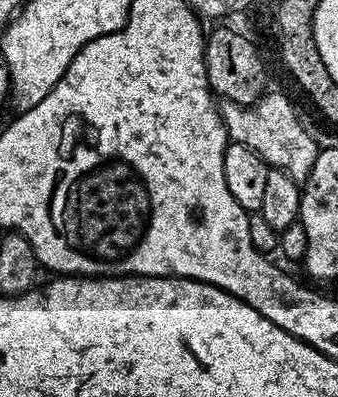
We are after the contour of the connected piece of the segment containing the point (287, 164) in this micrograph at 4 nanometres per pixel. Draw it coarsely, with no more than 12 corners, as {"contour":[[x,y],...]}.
{"contour":[[273,91],[223,102],[223,125],[267,167],[302,185],[320,143]]}

